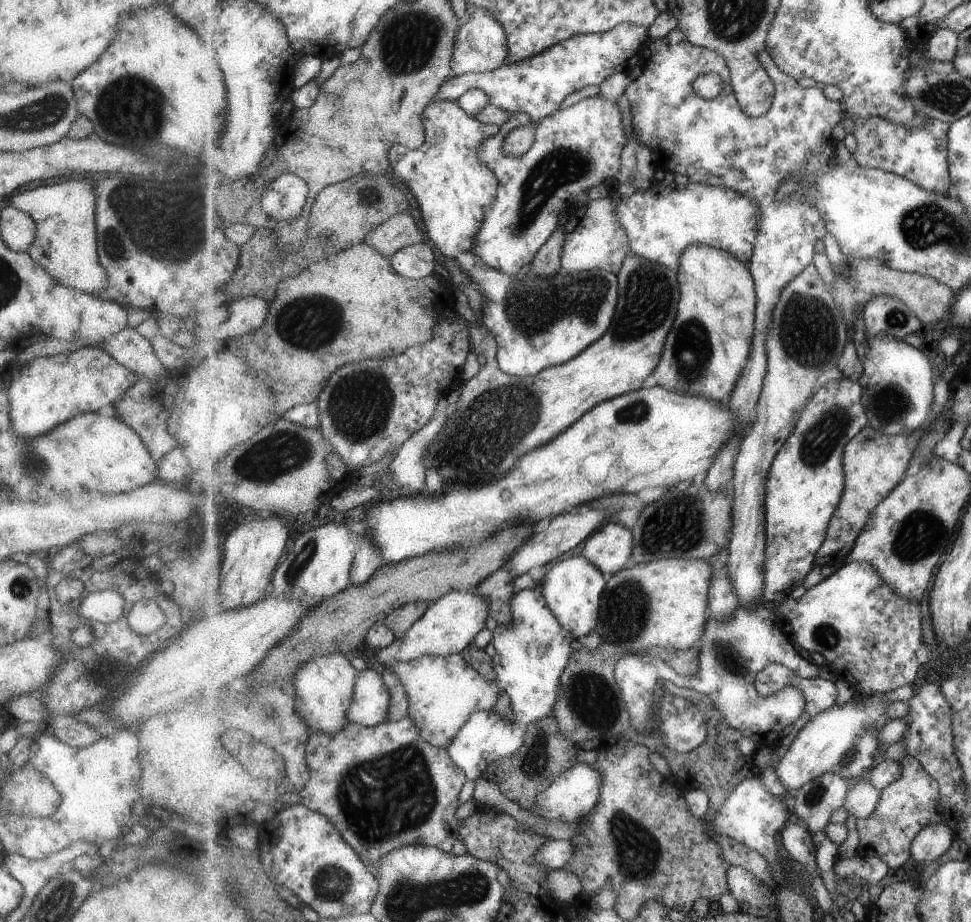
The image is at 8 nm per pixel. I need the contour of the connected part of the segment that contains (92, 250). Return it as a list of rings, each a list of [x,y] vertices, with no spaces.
[[[71,176],[63,178],[63,182],[17,192],[11,196],[11,202],[7,205],[22,211],[33,220],[35,236],[25,254],[55,283],[93,296],[105,288],[107,274],[99,264],[95,243],[95,194],[88,177]]]

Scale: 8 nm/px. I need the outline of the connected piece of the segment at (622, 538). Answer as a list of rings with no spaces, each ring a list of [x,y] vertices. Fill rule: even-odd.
[[[610,522],[587,538],[583,546],[582,556],[593,562],[604,574],[615,574],[626,568],[633,552],[633,532],[627,530],[621,523]]]

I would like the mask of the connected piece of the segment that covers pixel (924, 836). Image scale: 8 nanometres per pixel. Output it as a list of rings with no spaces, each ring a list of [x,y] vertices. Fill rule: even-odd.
[[[931,824],[918,836],[915,836],[911,849],[911,858],[916,862],[929,864],[943,854],[947,854],[954,844],[955,833],[945,824]]]

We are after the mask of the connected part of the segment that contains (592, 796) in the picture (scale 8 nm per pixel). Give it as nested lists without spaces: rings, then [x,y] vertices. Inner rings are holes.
[[[579,762],[570,771],[555,780],[555,784],[551,784],[545,792],[539,794],[532,812],[544,816],[545,820],[579,824],[583,816],[587,816],[601,800],[601,786],[603,786],[603,774],[597,768]]]

